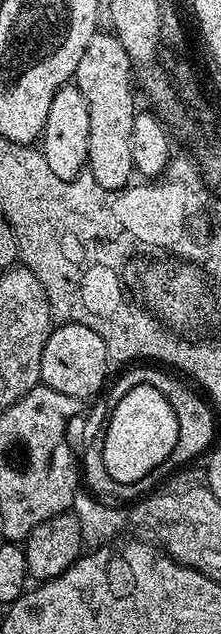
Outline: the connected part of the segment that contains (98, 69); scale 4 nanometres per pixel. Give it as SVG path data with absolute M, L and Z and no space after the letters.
M98 32L91 44L87 44L75 75L75 84L79 92L83 92L83 100L87 100L87 116L91 116L87 172L108 190L124 190L135 178L131 160L131 124L135 124L138 111L133 107L133 73L135 67L121 39L112 32Z

